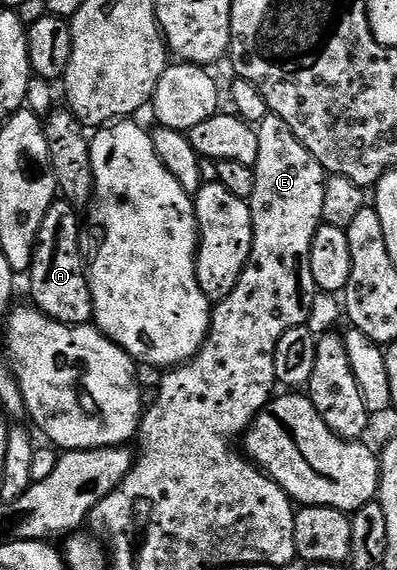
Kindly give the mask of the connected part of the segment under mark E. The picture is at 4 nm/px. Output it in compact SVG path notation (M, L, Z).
M268 115L257 124L256 131L260 154L253 166L256 190L252 190L252 198L248 201L254 231L250 261L232 294L217 301L212 312L210 334L201 352L193 360L163 375L166 377L158 388L158 397L151 408L149 405L145 409L140 425L140 451L145 456L194 456L194 452L190 452L190 432L222 432L241 437L275 395L274 355L280 338L284 338L288 330L301 328L309 321L313 300L319 293L312 278L310 255L312 238L316 238L316 230L323 225L322 207L328 173L294 137L284 118Z

